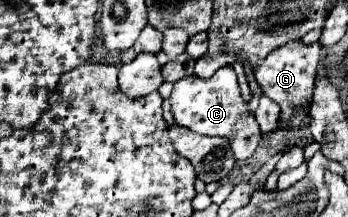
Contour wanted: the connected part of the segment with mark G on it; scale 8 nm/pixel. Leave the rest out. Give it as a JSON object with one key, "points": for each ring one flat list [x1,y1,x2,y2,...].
{"points":[[289,41,287,45,271,51,257,67,255,67,255,79,261,85,263,93,271,97,281,107,281,119,287,121,291,113,303,105,313,95,313,81,317,73,317,63,321,57,319,43,303,45,301,41]]}

